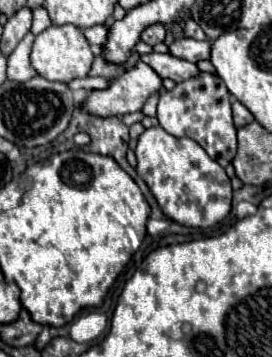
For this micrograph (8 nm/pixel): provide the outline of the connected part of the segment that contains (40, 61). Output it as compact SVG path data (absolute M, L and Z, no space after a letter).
M71 24L49 26L47 30L35 36L35 42L31 48L31 64L35 72L47 80L71 82L75 78L85 78L89 74L89 68L93 64L93 52L77 26L71 26Z

